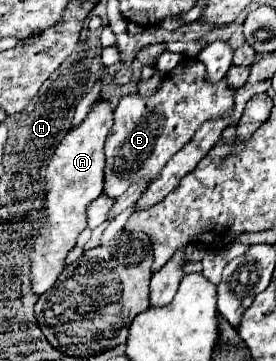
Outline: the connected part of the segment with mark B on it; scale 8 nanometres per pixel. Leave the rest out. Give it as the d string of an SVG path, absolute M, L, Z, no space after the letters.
M184 58L162 78L162 86L150 98L138 94L120 98L114 110L114 126L104 146L104 196L116 198L144 176L154 180L164 164L190 142L200 124L226 114L234 106L236 92L230 90L224 80L218 84L206 82L204 72L206 68L198 58Z

